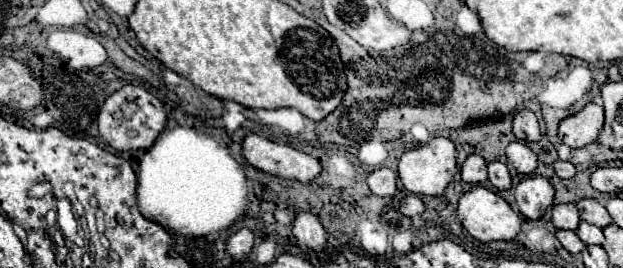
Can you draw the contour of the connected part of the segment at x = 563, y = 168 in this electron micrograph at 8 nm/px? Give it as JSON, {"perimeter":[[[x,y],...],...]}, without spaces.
{"perimeter":[[[557,160],[557,162],[553,164],[553,170],[555,170],[555,174],[557,174],[559,178],[573,178],[573,176],[577,174],[575,166],[573,166],[571,162],[563,162],[563,160]]]}

